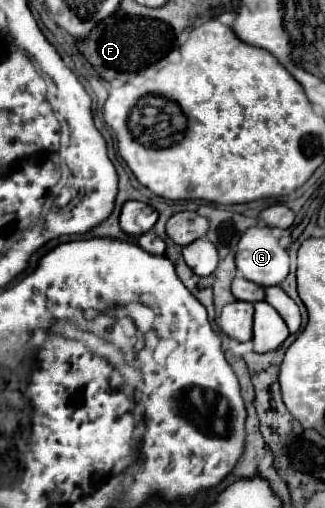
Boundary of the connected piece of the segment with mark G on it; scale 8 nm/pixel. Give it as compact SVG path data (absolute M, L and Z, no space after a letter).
M252 226L238 242L236 268L246 280L266 288L280 284L288 276L290 258L270 226Z

